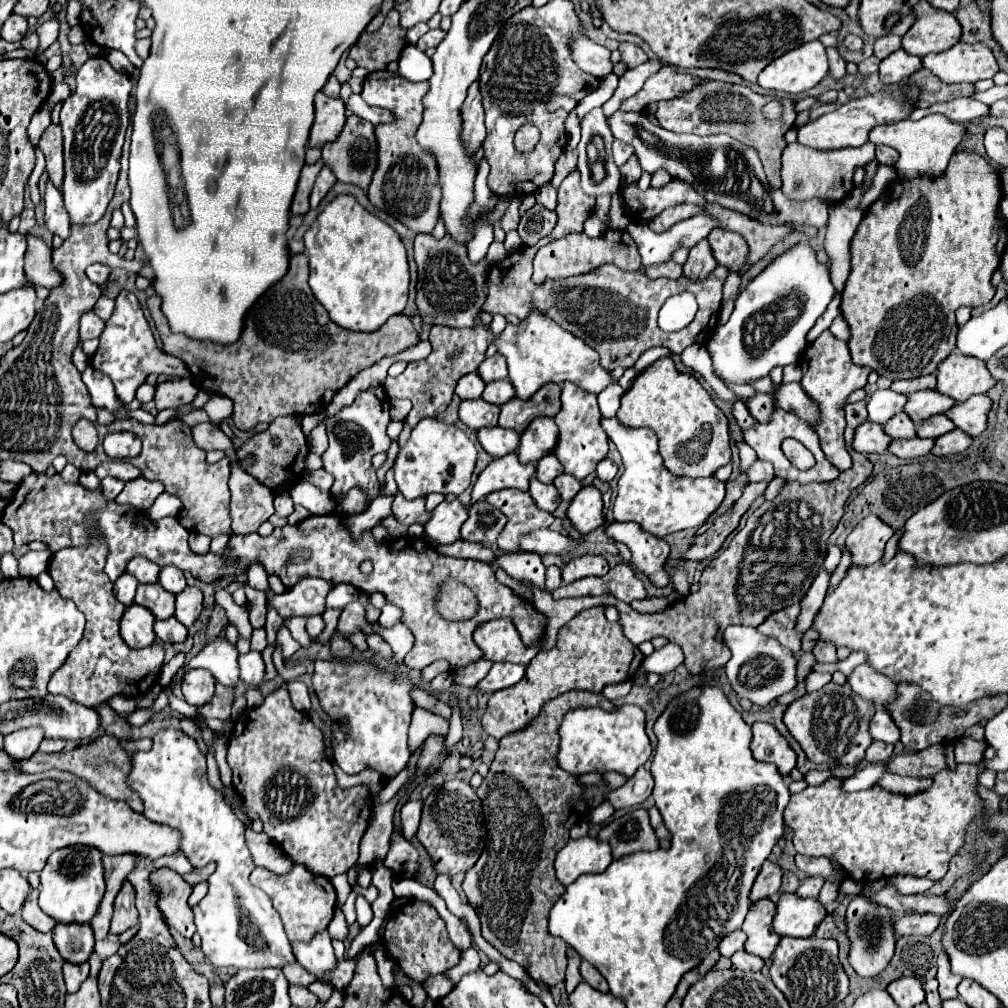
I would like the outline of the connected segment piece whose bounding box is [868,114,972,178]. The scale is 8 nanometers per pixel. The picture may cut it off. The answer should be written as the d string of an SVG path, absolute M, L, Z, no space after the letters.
M928 114L922 120L914 122L914 120L900 120L900 122L892 122L892 124L878 124L870 130L870 142L872 144L886 144L892 146L894 150L898 150L900 158L896 168L900 174L914 178L914 176L936 176L940 174L946 166L950 156L954 154L954 148L972 138L972 134L956 120L944 116L944 114Z

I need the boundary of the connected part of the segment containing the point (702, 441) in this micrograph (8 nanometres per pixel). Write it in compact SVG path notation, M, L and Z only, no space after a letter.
M660 358L644 372L636 376L630 390L622 396L622 406L616 418L626 426L648 426L656 432L660 444L660 456L664 458L664 466L676 476L712 476L720 466L730 462L730 438L728 438L728 418L714 404L710 394L702 388L702 384L692 376L676 370L672 358Z

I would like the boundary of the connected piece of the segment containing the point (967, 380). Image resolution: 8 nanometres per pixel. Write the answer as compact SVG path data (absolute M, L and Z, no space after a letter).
M952 352L944 362L940 362L936 376L936 390L956 402L966 402L972 394L986 394L996 384L984 360L960 352Z

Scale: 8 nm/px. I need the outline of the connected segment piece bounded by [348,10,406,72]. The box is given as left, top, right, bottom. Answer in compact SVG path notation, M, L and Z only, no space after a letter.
M390 10L382 28L376 32L364 32L360 40L350 48L348 58L370 72L384 70L388 62L398 60L406 46L406 30L400 26L398 10Z

